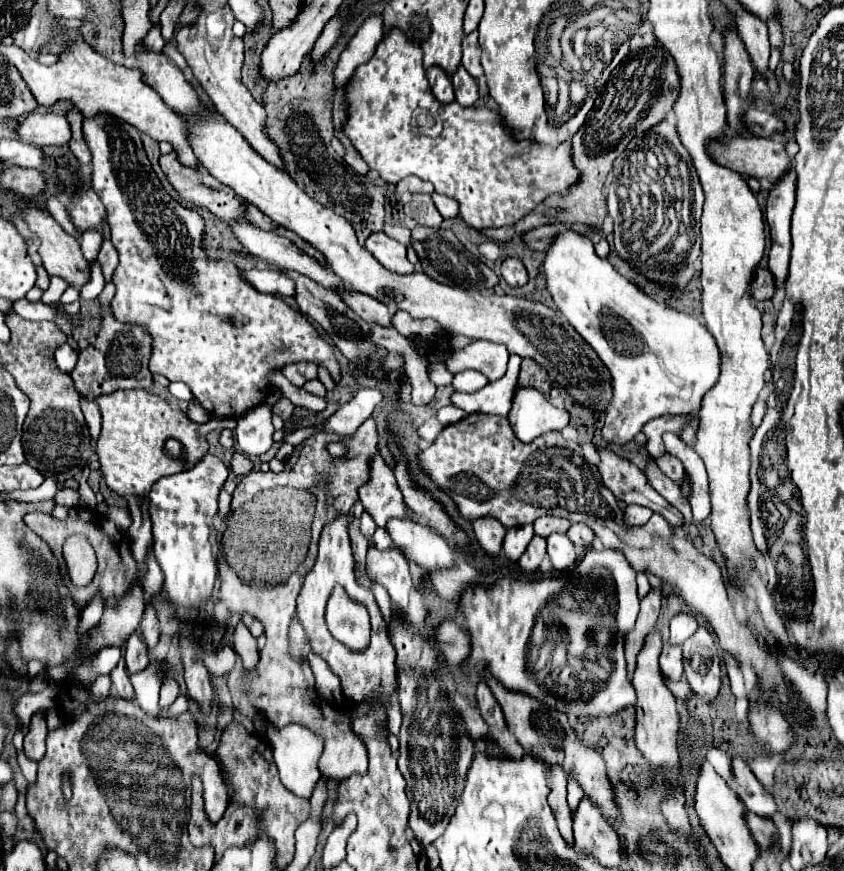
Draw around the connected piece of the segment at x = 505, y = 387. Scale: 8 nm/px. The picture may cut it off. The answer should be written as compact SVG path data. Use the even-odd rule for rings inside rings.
M510 356L508 362L508 372L496 380L490 382L486 388L474 392L474 394L464 394L464 392L454 392L452 394L452 404L462 408L466 414L470 412L490 412L490 414L502 414L508 416L512 408L512 396L514 396L514 386L518 378L522 358Z

